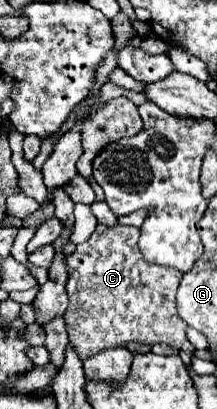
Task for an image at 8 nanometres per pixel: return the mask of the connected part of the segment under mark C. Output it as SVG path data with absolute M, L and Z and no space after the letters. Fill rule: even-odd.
M97 225L89 241L77 245L75 253L67 257L69 309L63 317L67 323L69 343L75 345L81 359L107 347L123 347L129 341L171 345L189 355L195 351L185 337L187 325L175 309L175 293L183 273L179 269L145 261L137 241L137 227Z

